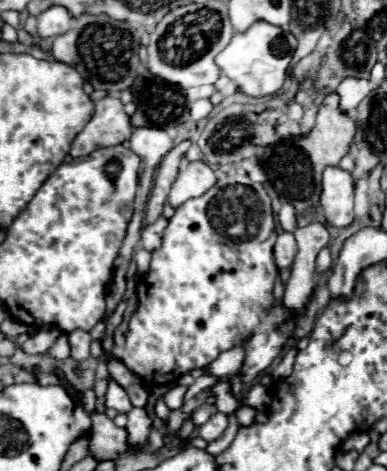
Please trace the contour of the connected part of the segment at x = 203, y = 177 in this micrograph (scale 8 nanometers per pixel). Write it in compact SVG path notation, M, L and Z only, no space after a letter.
M188 162L180 170L180 174L178 174L178 178L176 178L176 182L174 182L172 190L170 190L168 204L172 208L178 208L186 200L202 196L214 184L216 184L216 176L214 176L214 170L208 164L204 164L204 162Z

